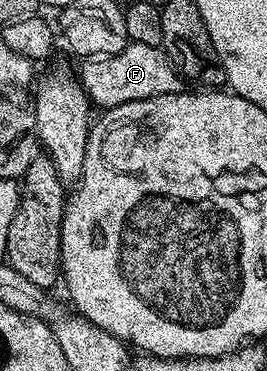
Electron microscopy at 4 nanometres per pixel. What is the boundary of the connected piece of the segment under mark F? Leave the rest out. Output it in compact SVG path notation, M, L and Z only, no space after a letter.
M129 41L123 50L114 55L86 58L82 62L85 64L81 67L79 83L88 95L90 104L97 109L118 107L127 101L186 90L187 83L177 76L177 71L173 68L174 60L169 60L168 57L170 58L161 47Z

